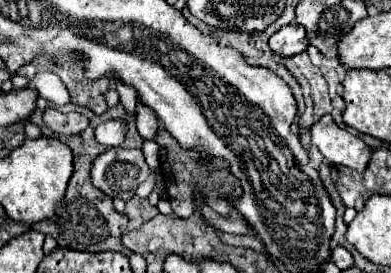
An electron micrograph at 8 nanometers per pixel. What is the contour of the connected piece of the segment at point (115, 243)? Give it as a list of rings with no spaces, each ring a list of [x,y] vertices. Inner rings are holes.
[[[93,126],[87,128],[87,132],[81,132],[81,134],[75,134],[75,136],[57,136],[57,134],[51,134],[53,138],[59,138],[61,142],[65,142],[71,150],[73,150],[73,156],[75,156],[75,172],[71,176],[71,182],[69,182],[69,188],[67,188],[67,196],[65,196],[65,204],[61,208],[57,208],[57,216],[53,216],[51,220],[41,220],[37,224],[33,224],[33,228],[37,232],[43,232],[43,234],[49,234],[57,240],[57,244],[61,248],[71,248],[71,250],[89,250],[89,252],[103,252],[103,250],[119,250],[123,252],[125,256],[129,256],[131,252],[123,246],[121,242],[121,236],[127,228],[127,216],[125,214],[119,214],[115,208],[113,208],[113,200],[101,192],[99,188],[95,188],[91,184],[91,166],[93,166],[93,160],[105,152],[105,146],[101,146],[95,136],[93,136]]]

